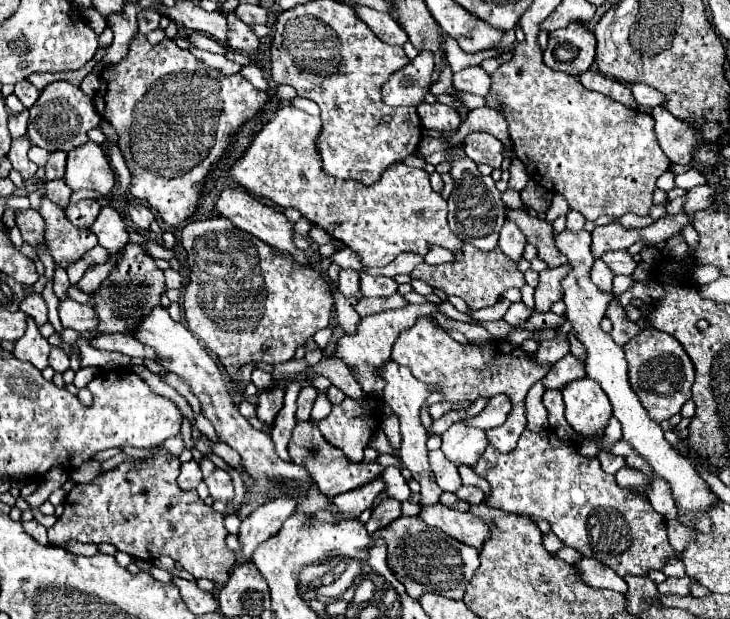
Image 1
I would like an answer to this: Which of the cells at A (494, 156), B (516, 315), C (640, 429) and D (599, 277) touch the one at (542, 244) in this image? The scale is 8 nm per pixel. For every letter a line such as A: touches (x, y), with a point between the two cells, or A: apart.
A: apart
B: apart
C: touches (558, 250)
D: apart

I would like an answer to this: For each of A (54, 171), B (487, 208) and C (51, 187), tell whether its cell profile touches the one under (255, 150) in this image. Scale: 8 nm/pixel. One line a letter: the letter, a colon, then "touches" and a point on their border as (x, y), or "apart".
A: apart
B: touches (450, 226)
C: apart

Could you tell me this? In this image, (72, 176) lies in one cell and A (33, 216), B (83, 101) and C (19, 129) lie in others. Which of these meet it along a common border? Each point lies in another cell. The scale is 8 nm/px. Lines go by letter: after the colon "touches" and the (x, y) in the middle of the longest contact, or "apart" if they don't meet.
A: apart
B: touches (78, 146)
C: apart

